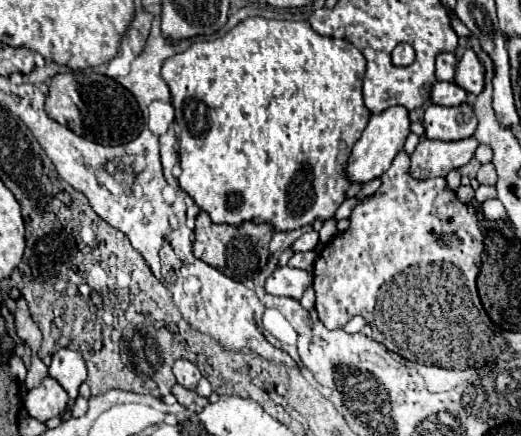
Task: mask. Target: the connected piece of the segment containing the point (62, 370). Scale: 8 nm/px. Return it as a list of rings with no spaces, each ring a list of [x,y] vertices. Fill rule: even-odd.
[[[60,348],[54,356],[52,356],[52,364],[50,364],[50,376],[56,378],[60,382],[60,386],[68,392],[70,400],[78,396],[78,388],[80,384],[86,380],[88,370],[86,370],[86,360],[82,358],[82,354],[78,350],[72,348]]]

